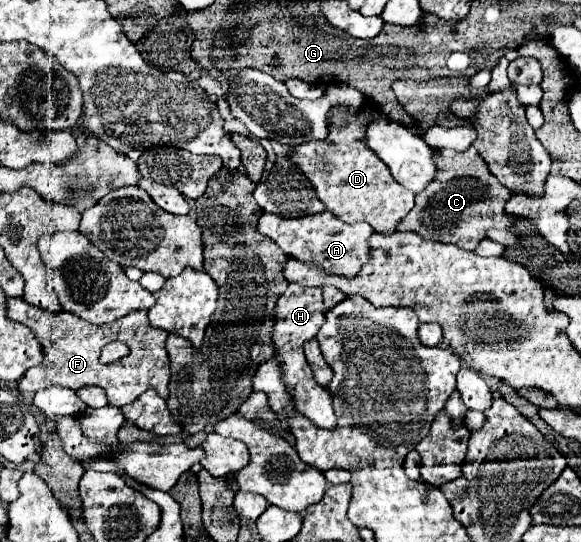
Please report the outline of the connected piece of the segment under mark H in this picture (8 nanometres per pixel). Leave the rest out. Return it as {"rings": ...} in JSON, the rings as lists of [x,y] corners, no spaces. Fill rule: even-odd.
{"rings":[[[288,284],[286,292],[278,298],[274,308],[276,328],[274,328],[274,344],[276,344],[276,360],[282,364],[284,378],[288,384],[288,392],[294,400],[298,412],[310,418],[320,428],[334,428],[336,416],[332,412],[332,400],[324,388],[314,382],[314,374],[310,364],[304,358],[304,342],[314,338],[324,322],[324,304],[322,304],[322,288],[306,288],[298,284]]]}

